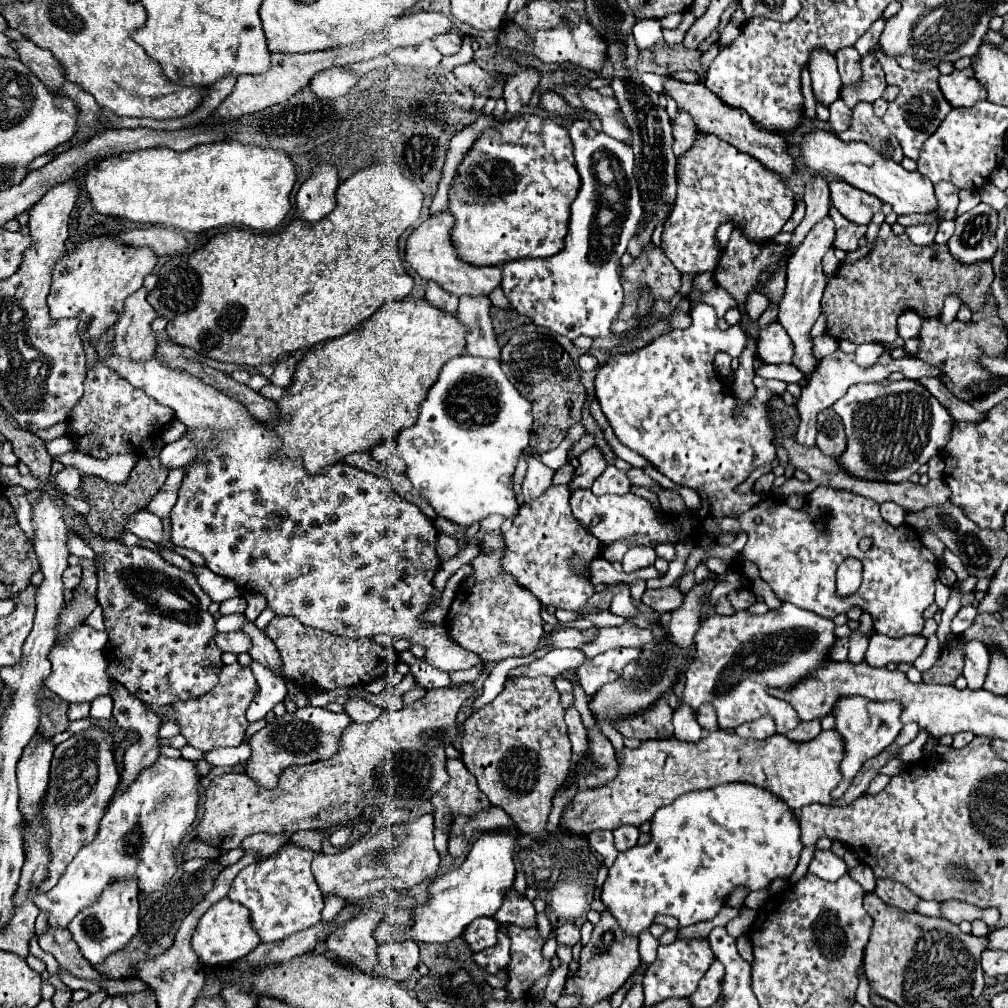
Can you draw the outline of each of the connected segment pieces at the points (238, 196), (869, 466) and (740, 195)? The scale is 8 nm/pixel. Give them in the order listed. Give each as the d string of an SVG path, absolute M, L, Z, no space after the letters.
M235 140L219 144L201 144L197 148L175 152L169 148L133 150L117 158L105 158L85 174L83 186L97 212L121 216L141 224L159 224L187 232L201 232L217 226L251 228L259 232L275 230L291 210L291 190L297 180L295 164L283 150L239 144Z
M909 378L851 386L833 410L841 416L847 434L847 448L837 462L849 476L869 482L909 480L925 462L943 452L953 432L947 408L921 382Z
M697 136L693 148L683 154L677 162L677 200L671 216L667 218L661 234L661 246L669 260L677 266L679 272L711 272L719 260L719 248L715 248L715 230L721 222L731 220L735 226L741 226L743 232L755 242L771 240L781 232L783 224L791 218L795 206L793 192L783 184L779 174L767 170L753 156L737 156L737 148L717 140L717 136Z

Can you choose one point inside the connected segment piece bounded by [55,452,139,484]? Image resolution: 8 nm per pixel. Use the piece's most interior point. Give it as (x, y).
(115, 470)

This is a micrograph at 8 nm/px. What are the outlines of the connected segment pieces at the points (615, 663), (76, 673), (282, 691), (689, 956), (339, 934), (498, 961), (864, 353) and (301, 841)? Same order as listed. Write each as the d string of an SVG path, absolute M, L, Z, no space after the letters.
M617 648L617 650L607 650L591 660L587 660L585 668L579 668L579 684L583 686L583 690L593 696L593 692L597 692L597 688L609 680L615 680L621 672L621 668L629 662L629 660L637 660L637 656L641 654L639 648Z
M79 624L69 632L69 636L49 652L51 676L45 680L45 686L55 692L59 698L71 702L91 702L101 694L109 694L111 678L107 676L107 660L103 656L103 646L107 642L107 632L99 632L89 624Z
M257 660L251 662L251 670L259 684L259 694L255 696L255 700L247 710L247 720L257 722L265 718L265 714L287 696L287 684Z
M677 940L667 946L659 946L657 960L645 972L645 1004L657 1004L665 998L687 998L697 990L699 980L715 960L707 940Z
M363 908L345 928L339 928L327 940L327 952L331 958L347 962L361 972L373 972L381 962L375 952L377 942L373 928L383 920L383 912L377 908Z
M509 924L499 926L499 940L493 948L481 950L479 954L473 954L473 960L489 974L495 974L511 962L511 938L509 938Z
M861 344L861 346L857 346L857 350L855 350L855 364L857 366L871 366L871 364L877 364L879 362L879 358L883 356L883 354L889 354L891 352L891 348L885 348L885 346L881 346L881 344Z
M301 830L291 836L291 842L311 848L313 852L322 852L323 836L325 836L323 830Z

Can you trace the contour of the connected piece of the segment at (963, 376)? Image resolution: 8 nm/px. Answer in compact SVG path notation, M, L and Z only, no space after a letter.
M927 318L923 322L919 338L921 338L921 348L919 348L917 356L921 360L929 362L931 366L939 368L945 376L945 380L943 380L945 386L961 400L973 400L975 396L965 396L965 388L969 388L969 384L973 384L973 380L981 380L981 376L989 376L977 364L977 346L981 346L989 354L999 356L1001 348L1005 348L1005 344L1007 344L1005 330L989 324L987 320L979 320L979 322L971 322L971 324L963 324L963 322L955 320L953 324L945 326L939 322L939 318Z

